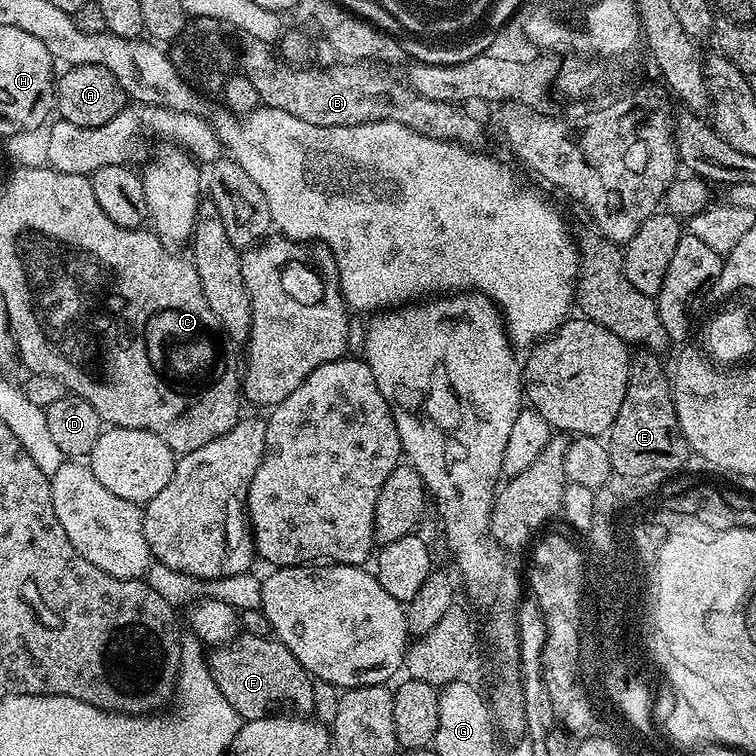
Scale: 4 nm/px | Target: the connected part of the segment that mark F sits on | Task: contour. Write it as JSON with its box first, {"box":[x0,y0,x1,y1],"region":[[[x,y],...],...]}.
{"box":[207,634,313,722],"region":[[[241,634],[228,644],[213,647],[207,653],[207,657],[208,669],[218,686],[218,690],[222,690],[226,702],[230,702],[230,706],[234,706],[234,710],[238,710],[241,721],[245,722],[291,712],[308,714],[313,711],[313,677],[308,675],[306,669],[298,662],[298,658],[294,658],[290,649],[285,644],[280,643],[279,640],[267,636]]]}

